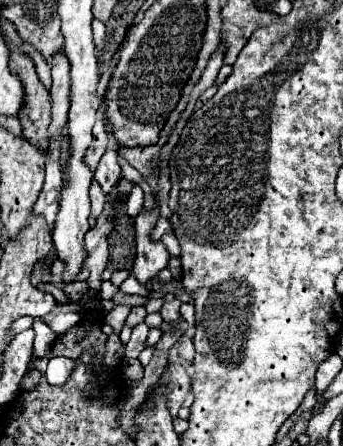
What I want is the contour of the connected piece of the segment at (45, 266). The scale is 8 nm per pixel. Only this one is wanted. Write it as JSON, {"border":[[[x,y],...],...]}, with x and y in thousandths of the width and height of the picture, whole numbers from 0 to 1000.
{"border":[[[149,558],[143,572],[120,576],[120,585],[108,585],[108,594],[96,599],[96,612],[90,612],[90,630],[96,630],[102,643],[149,635],[149,594],[155,594],[155,585],[160,585],[160,558]]]}

